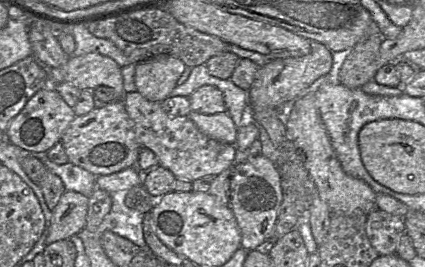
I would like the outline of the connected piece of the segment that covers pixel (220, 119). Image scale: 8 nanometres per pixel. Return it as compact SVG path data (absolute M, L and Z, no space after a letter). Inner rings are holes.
M191 111L188 117L208 137L222 143L235 145L238 128L227 113L204 115Z

